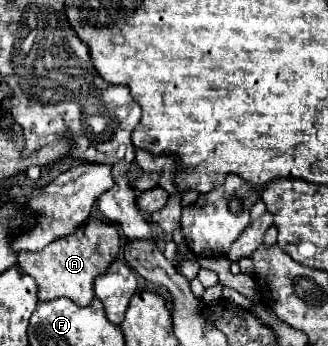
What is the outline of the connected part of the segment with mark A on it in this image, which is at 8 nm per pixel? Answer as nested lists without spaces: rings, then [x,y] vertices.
[[[89,218],[87,224],[77,228],[77,232],[73,232],[65,238],[53,240],[41,252],[21,250],[19,258],[17,258],[17,266],[25,274],[35,278],[35,282],[39,286],[39,300],[47,302],[47,300],[65,296],[65,298],[71,298],[79,306],[87,306],[95,296],[93,294],[95,276],[101,276],[107,272],[109,264],[117,258],[119,248],[121,248],[119,230],[115,226],[103,224],[101,220]]]

